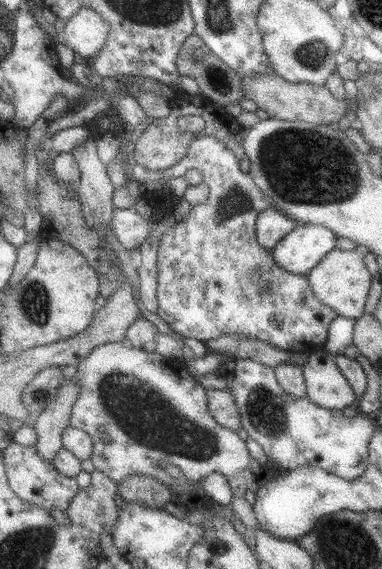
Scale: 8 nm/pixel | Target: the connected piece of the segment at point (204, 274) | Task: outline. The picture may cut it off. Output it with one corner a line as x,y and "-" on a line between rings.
196,134
191,144
188,146
185,156
177,161
172,167
163,169
164,175
182,175
186,170
195,169
202,176
203,183
207,186
209,194
206,201
200,205
196,205
189,209
189,212
182,217
180,221
177,221
168,231
164,232
164,235
160,238
157,245
157,310
160,319
168,324
170,329
176,334
179,334
183,338
192,338
198,341
206,342
220,336
242,336
244,338
254,338
260,340
266,344
274,345
278,349
288,351
290,353
312,354
316,351
323,350
324,343
326,343
328,326
332,322
332,319
337,316
337,313
322,305
312,293
311,287
307,282
307,276
298,275
297,273
288,273
283,269
280,269
273,263
272,256
269,255
270,249
263,248
255,238
255,221
257,215
271,207
271,201
269,197
266,197
260,189
256,187
256,184
252,181
249,173
244,173
244,167
238,163
236,156
225,147
225,145
216,137
209,137
206,135

